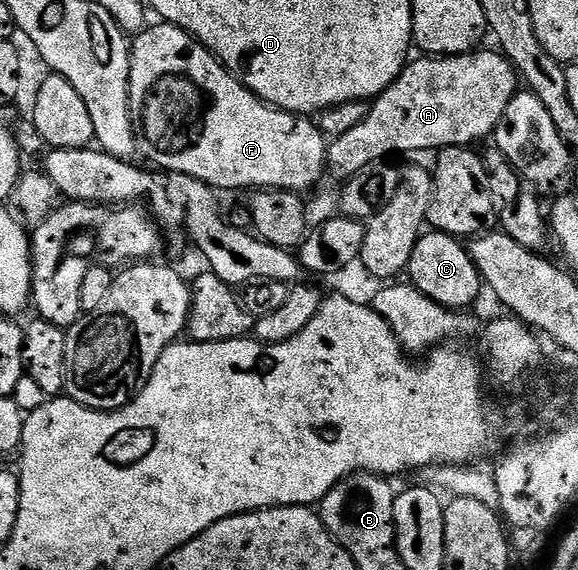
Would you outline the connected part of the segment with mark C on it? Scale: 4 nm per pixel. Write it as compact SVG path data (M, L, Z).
M434 230L420 235L414 244L413 254L408 264L408 277L415 288L433 298L443 307L452 310L463 310L463 307L473 303L480 290L483 290L482 276L476 269L468 249L456 237L445 235Z

